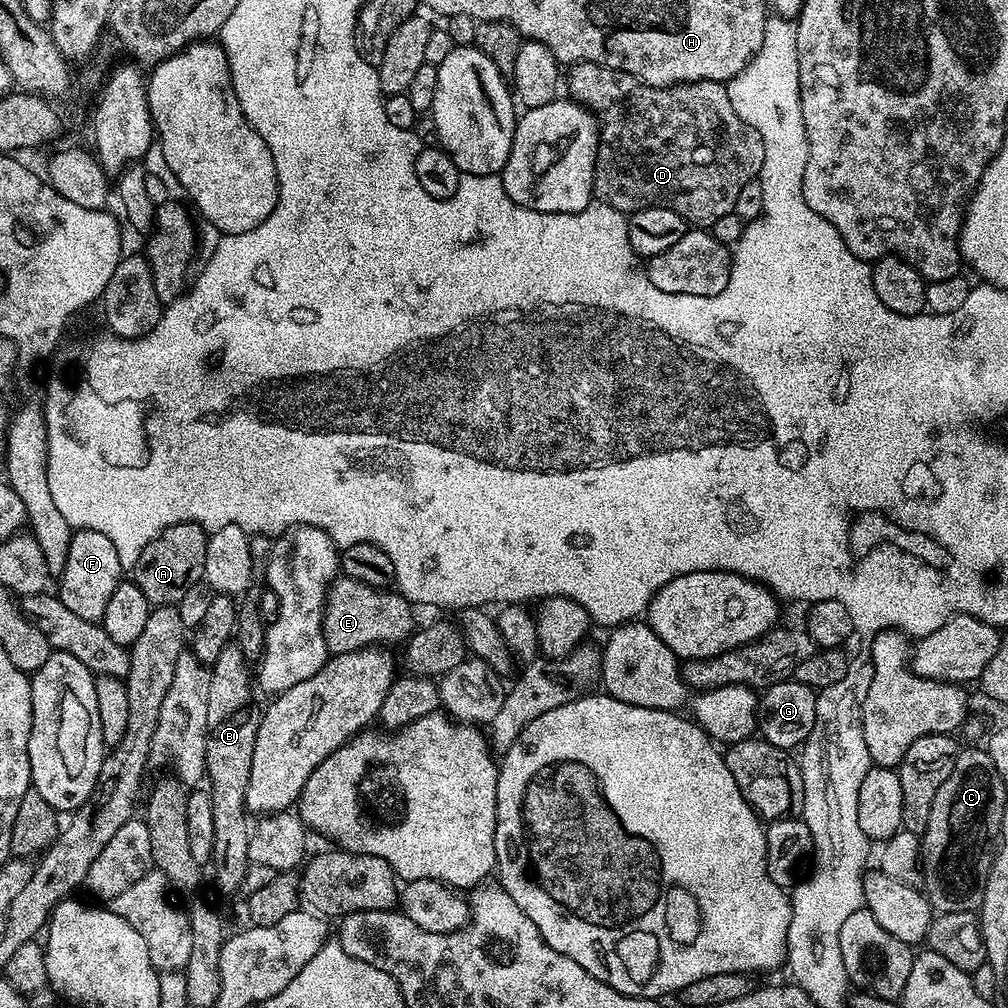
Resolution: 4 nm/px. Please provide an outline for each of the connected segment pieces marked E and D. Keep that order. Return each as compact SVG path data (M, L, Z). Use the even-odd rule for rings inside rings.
M337 575L336 579L328 585L328 597L324 603L324 637L329 653L333 656L346 654L375 645L377 642L384 642L380 640L393 640L397 646L403 645L414 631L412 611L414 611L413 605L406 597L400 595L399 591L371 588L349 576Z
M574 64L571 65L569 74L566 76L566 88L569 88L571 99L578 104L583 104L589 112L596 117L597 124L600 125L600 145L596 151L596 165L594 166L594 182L592 183L593 197L599 203L614 206L614 210L625 214L633 214L640 208L654 207L660 205L669 208L687 221L692 226L710 226L722 218L722 214L730 214L734 211L738 202L738 193L746 182L757 179L762 170L764 161L764 143L754 130L754 126L744 124L742 118L730 106L730 94L727 87L718 80L695 80L689 84L672 84L668 88L655 88L646 82L639 80L634 74L626 74L620 68L607 68L601 64Z

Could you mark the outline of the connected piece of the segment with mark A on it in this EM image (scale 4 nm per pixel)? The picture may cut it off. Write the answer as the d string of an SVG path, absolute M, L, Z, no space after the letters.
M175 524L158 534L138 554L138 562L130 570L130 580L146 594L149 605L176 606L180 599L204 579L206 546L209 533L199 524Z

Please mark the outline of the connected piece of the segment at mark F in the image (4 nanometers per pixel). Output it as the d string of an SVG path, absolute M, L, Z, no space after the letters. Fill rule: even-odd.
M81 528L73 531L70 550L66 554L66 566L58 574L60 601L78 618L103 621L106 606L114 595L114 590L122 582L122 569L118 550L114 550L114 542L106 538L106 534L98 534L98 530Z

